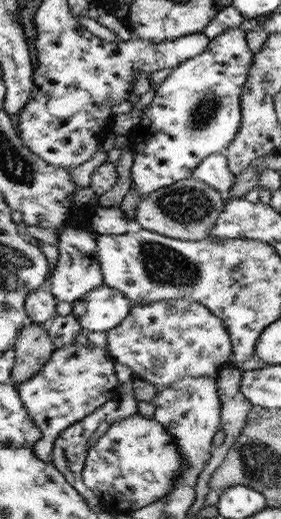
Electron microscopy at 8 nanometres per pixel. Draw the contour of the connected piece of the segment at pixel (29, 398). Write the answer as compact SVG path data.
M75 342L68 347L56 349L52 359L38 375L18 386L27 410L44 432L44 439L35 446L37 457L47 463L54 462L53 454L55 454L55 444L59 436L63 435L73 424L80 423L85 417L99 411L99 408L103 407L105 403L115 399L120 393L120 386L121 384L115 376L115 360L104 348L93 344L85 347Z

